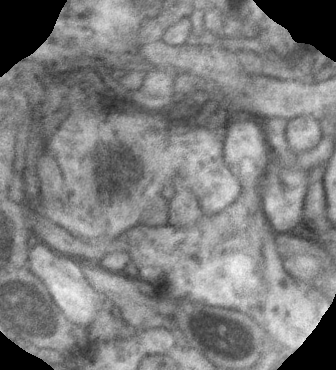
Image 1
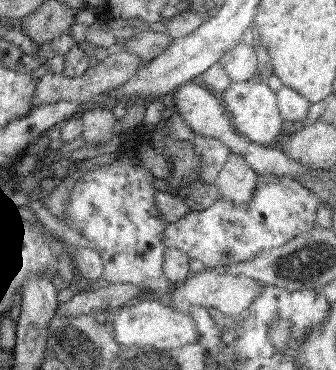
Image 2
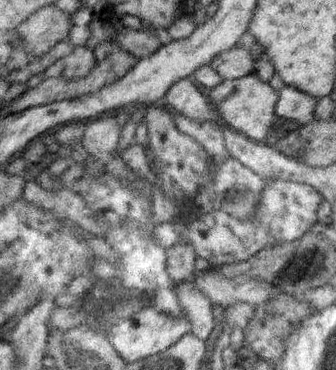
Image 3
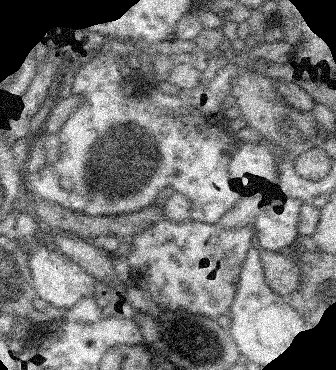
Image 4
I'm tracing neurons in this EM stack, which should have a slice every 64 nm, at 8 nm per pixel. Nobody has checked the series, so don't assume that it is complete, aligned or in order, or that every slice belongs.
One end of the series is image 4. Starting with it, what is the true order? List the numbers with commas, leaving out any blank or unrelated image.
4, 1, 2, 3

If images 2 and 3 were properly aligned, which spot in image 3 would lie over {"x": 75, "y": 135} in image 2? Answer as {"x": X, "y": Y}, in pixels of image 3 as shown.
{"x": 72, "y": 136}

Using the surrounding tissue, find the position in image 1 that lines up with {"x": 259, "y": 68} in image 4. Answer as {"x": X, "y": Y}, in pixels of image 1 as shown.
{"x": 232, "y": 46}

